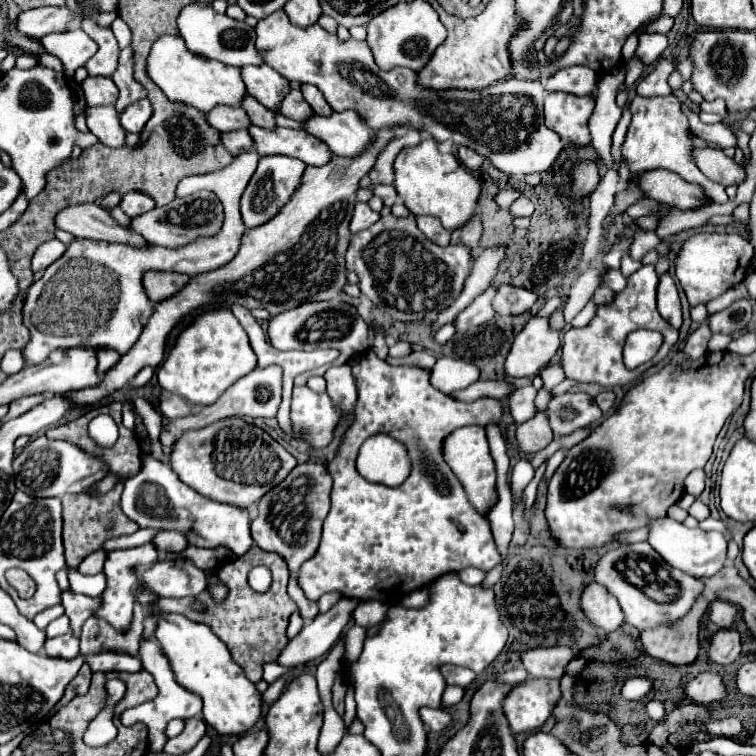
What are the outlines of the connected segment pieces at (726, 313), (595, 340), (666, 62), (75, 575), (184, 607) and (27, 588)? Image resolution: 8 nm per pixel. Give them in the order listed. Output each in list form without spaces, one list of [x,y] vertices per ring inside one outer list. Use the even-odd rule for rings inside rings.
[[[747,297],[747,299],[735,301],[733,305],[729,305],[723,311],[709,315],[707,325],[709,325],[711,333],[733,335],[747,327],[747,323],[751,321],[751,315],[753,315],[753,305],[751,305],[751,299]]]
[[[643,265],[635,275],[629,277],[627,287],[621,293],[615,295],[613,305],[601,307],[597,311],[597,317],[593,317],[587,327],[565,331],[563,349],[561,349],[561,365],[563,365],[563,371],[565,371],[567,379],[575,379],[575,381],[583,381],[583,383],[597,383],[597,385],[603,385],[603,387],[633,385],[637,379],[641,379],[641,375],[649,367],[657,365],[659,361],[663,361],[669,355],[671,347],[677,343],[677,329],[673,329],[657,313],[657,307],[655,307],[657,283],[659,283],[659,277],[655,273],[655,267]],[[637,329],[661,331],[663,337],[665,337],[665,345],[661,345],[661,349],[653,357],[653,361],[637,367],[635,371],[629,371],[621,361],[621,349],[623,349],[625,337],[631,331],[637,331]]]
[[[661,59],[657,63],[657,67],[647,73],[641,83],[637,83],[637,93],[643,97],[653,97],[653,95],[669,95],[673,93],[673,89],[669,87],[667,79],[673,73],[673,69],[677,67],[675,59]]]
[[[69,569],[69,583],[73,593],[81,593],[87,597],[101,597],[105,591],[105,575],[81,575],[77,569]]]
[[[253,547],[243,557],[237,557],[235,561],[229,561],[223,567],[219,567],[217,573],[219,573],[221,581],[229,587],[229,595],[227,595],[225,603],[215,603],[209,597],[209,591],[203,591],[201,595],[195,597],[195,601],[205,603],[205,613],[193,609],[195,601],[191,597],[183,597],[183,599],[159,599],[157,601],[157,611],[159,613],[163,613],[163,611],[183,613],[185,617],[191,617],[193,621],[209,625],[213,629],[213,633],[229,647],[235,663],[245,669],[247,677],[253,683],[257,683],[263,677],[263,665],[269,663],[269,661],[277,661],[281,649],[285,649],[285,645],[289,643],[285,631],[287,631],[289,615],[293,611],[297,611],[297,605],[287,593],[289,580],[287,565],[285,565],[285,561],[277,553],[267,553],[267,551],[259,549],[259,547]],[[257,565],[269,567],[271,575],[273,575],[271,587],[265,593],[257,593],[257,591],[249,589],[249,583],[247,583],[249,571],[253,567],[257,567]]]
[[[9,569],[5,573],[5,577],[7,577],[9,585],[17,589],[17,593],[19,593],[21,599],[29,599],[35,593],[35,583],[33,583],[33,579],[25,571],[21,571],[21,569]]]

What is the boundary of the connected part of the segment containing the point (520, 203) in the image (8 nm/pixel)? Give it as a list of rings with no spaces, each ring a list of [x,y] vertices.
[[[523,195],[523,197],[519,197],[513,205],[511,205],[511,213],[515,215],[515,217],[529,217],[529,215],[533,215],[533,211],[535,211],[535,207],[533,207],[533,203]]]

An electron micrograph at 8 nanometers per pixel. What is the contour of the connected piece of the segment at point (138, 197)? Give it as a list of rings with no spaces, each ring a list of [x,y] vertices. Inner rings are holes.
[[[125,193],[119,207],[123,209],[123,213],[127,213],[129,217],[137,217],[137,215],[143,215],[147,213],[149,209],[155,207],[155,201],[151,197],[147,197],[145,193]]]

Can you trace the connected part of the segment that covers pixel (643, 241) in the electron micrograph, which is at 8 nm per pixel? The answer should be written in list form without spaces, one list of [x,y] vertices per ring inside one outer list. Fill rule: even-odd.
[[[637,229],[637,231],[633,233],[633,237],[635,237],[635,241],[633,241],[631,249],[629,249],[629,255],[631,255],[633,259],[639,259],[639,261],[645,257],[645,253],[649,253],[651,249],[655,249],[655,247],[659,245],[659,237],[657,237],[653,231]]]

